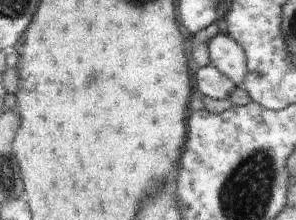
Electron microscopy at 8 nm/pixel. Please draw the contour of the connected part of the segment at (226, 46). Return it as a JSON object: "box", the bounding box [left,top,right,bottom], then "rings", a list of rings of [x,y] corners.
{"box":[207,32,247,86],"rings":[[[218,32],[207,43],[210,65],[218,69],[225,77],[229,77],[235,86],[241,86],[247,73],[247,61],[241,45],[229,35]]]}

